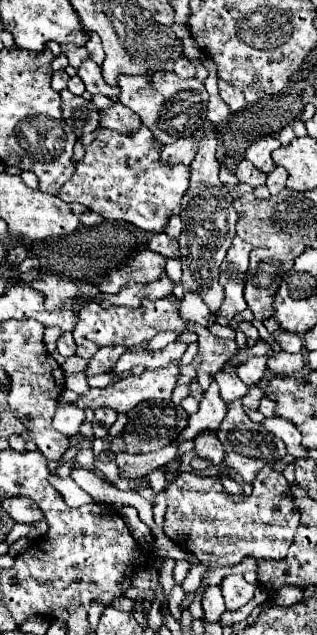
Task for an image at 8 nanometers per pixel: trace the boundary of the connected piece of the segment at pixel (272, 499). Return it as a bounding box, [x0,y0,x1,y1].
[163,467,301,567]

